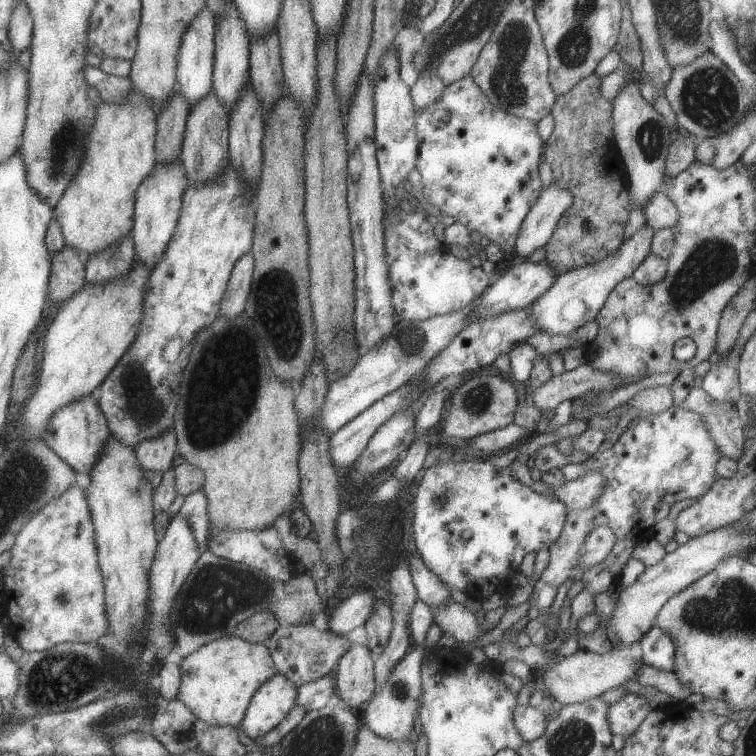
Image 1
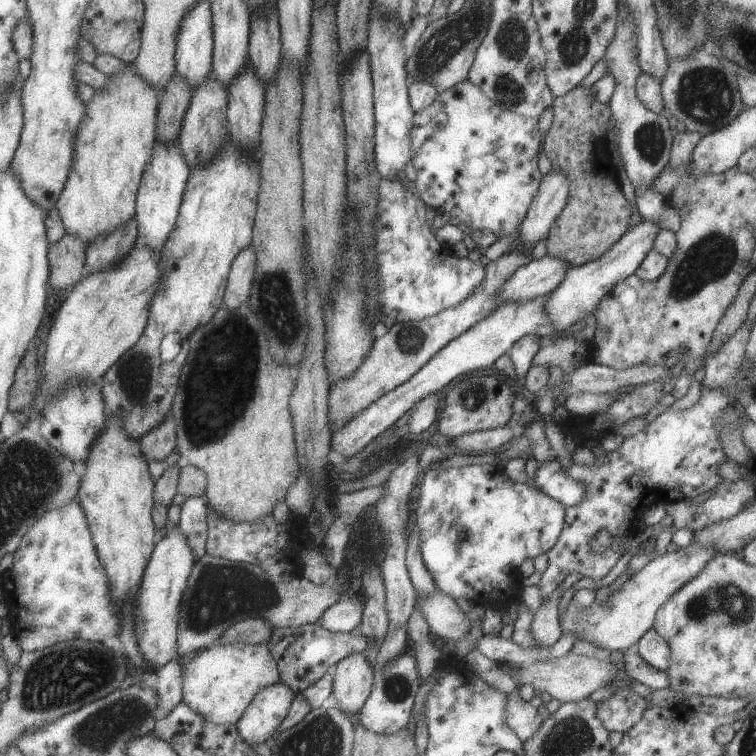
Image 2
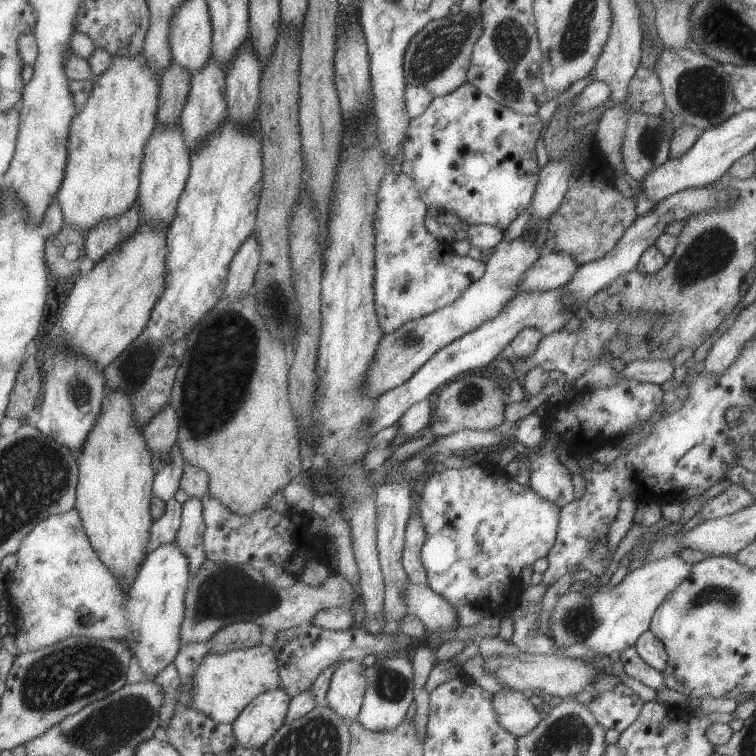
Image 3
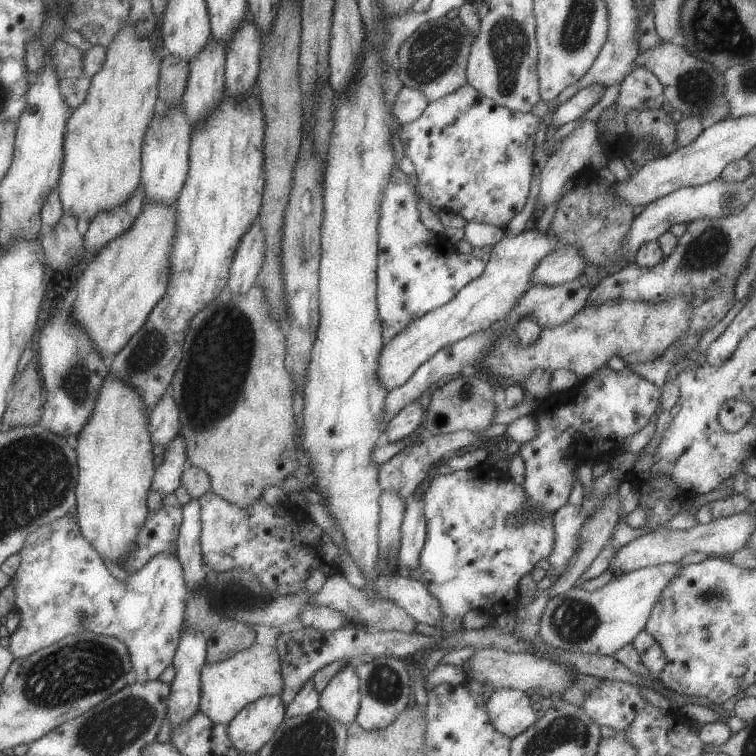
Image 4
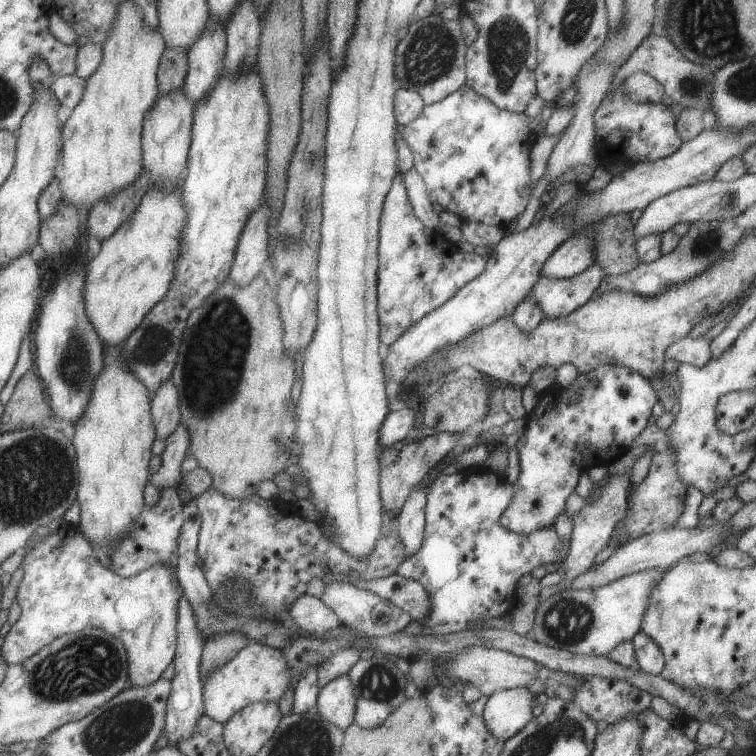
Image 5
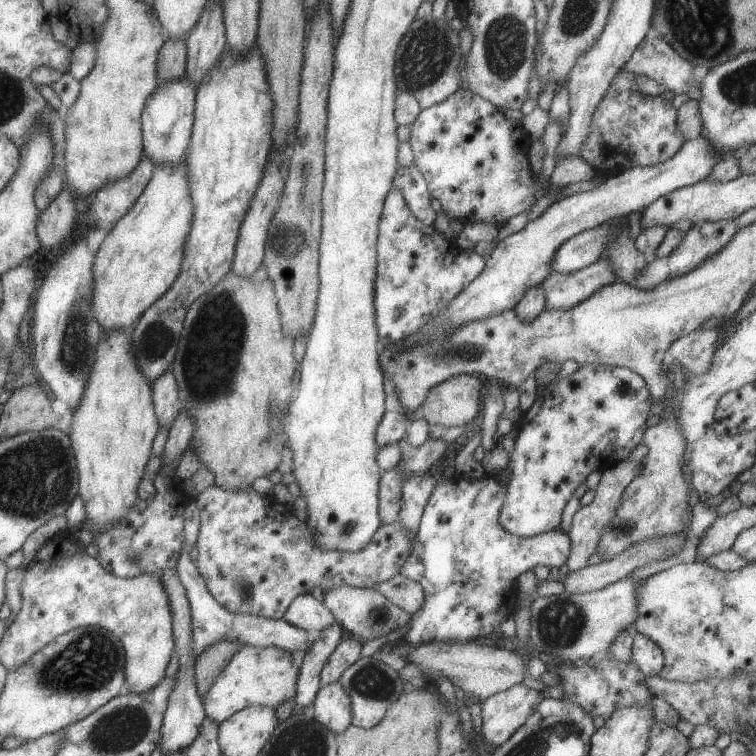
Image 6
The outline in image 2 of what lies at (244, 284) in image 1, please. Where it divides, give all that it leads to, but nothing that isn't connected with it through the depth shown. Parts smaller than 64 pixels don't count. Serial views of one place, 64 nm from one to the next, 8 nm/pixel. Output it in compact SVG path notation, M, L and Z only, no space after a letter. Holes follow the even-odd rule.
M253 244L243 248L231 262L227 276L227 282L222 298L225 308L233 310L241 304L248 302L253 273L256 265L255 250Z

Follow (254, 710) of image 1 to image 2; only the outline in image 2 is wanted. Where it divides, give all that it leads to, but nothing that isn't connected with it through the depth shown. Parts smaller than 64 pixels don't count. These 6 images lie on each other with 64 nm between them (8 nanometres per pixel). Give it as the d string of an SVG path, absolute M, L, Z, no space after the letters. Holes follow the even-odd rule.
M281 681L259 690L234 724L237 736L248 745L266 743L285 718L295 696Z

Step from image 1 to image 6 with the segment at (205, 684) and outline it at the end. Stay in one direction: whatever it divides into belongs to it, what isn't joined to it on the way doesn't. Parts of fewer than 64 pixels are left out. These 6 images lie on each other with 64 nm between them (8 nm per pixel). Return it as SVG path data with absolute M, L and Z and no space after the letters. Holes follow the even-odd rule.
M242 646L210 685L202 700L204 713L219 723L246 706L266 706L276 710L285 700L294 700L298 667L286 650L273 646Z

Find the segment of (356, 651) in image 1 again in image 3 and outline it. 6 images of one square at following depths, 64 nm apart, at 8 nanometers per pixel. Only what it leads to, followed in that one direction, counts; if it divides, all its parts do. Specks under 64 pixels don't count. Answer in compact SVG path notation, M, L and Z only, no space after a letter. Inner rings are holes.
M360 660L338 663L325 692L327 708L348 722L356 720L363 700L365 676Z

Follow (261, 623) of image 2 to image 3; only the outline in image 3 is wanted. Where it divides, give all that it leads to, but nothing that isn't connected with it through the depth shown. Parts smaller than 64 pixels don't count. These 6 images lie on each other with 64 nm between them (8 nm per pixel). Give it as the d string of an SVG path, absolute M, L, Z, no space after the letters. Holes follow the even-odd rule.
M236 622L221 627L208 641L209 654L225 654L231 650L251 648L259 645L261 632L250 622Z

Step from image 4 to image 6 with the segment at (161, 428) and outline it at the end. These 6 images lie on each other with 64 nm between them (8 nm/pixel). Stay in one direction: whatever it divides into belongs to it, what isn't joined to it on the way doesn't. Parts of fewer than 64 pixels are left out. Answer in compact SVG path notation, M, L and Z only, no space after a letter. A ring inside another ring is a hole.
M167 368L161 376L157 376L150 383L152 388L152 404L158 426L169 428L175 420L177 412L183 407L178 396L178 386L175 382L173 372Z

